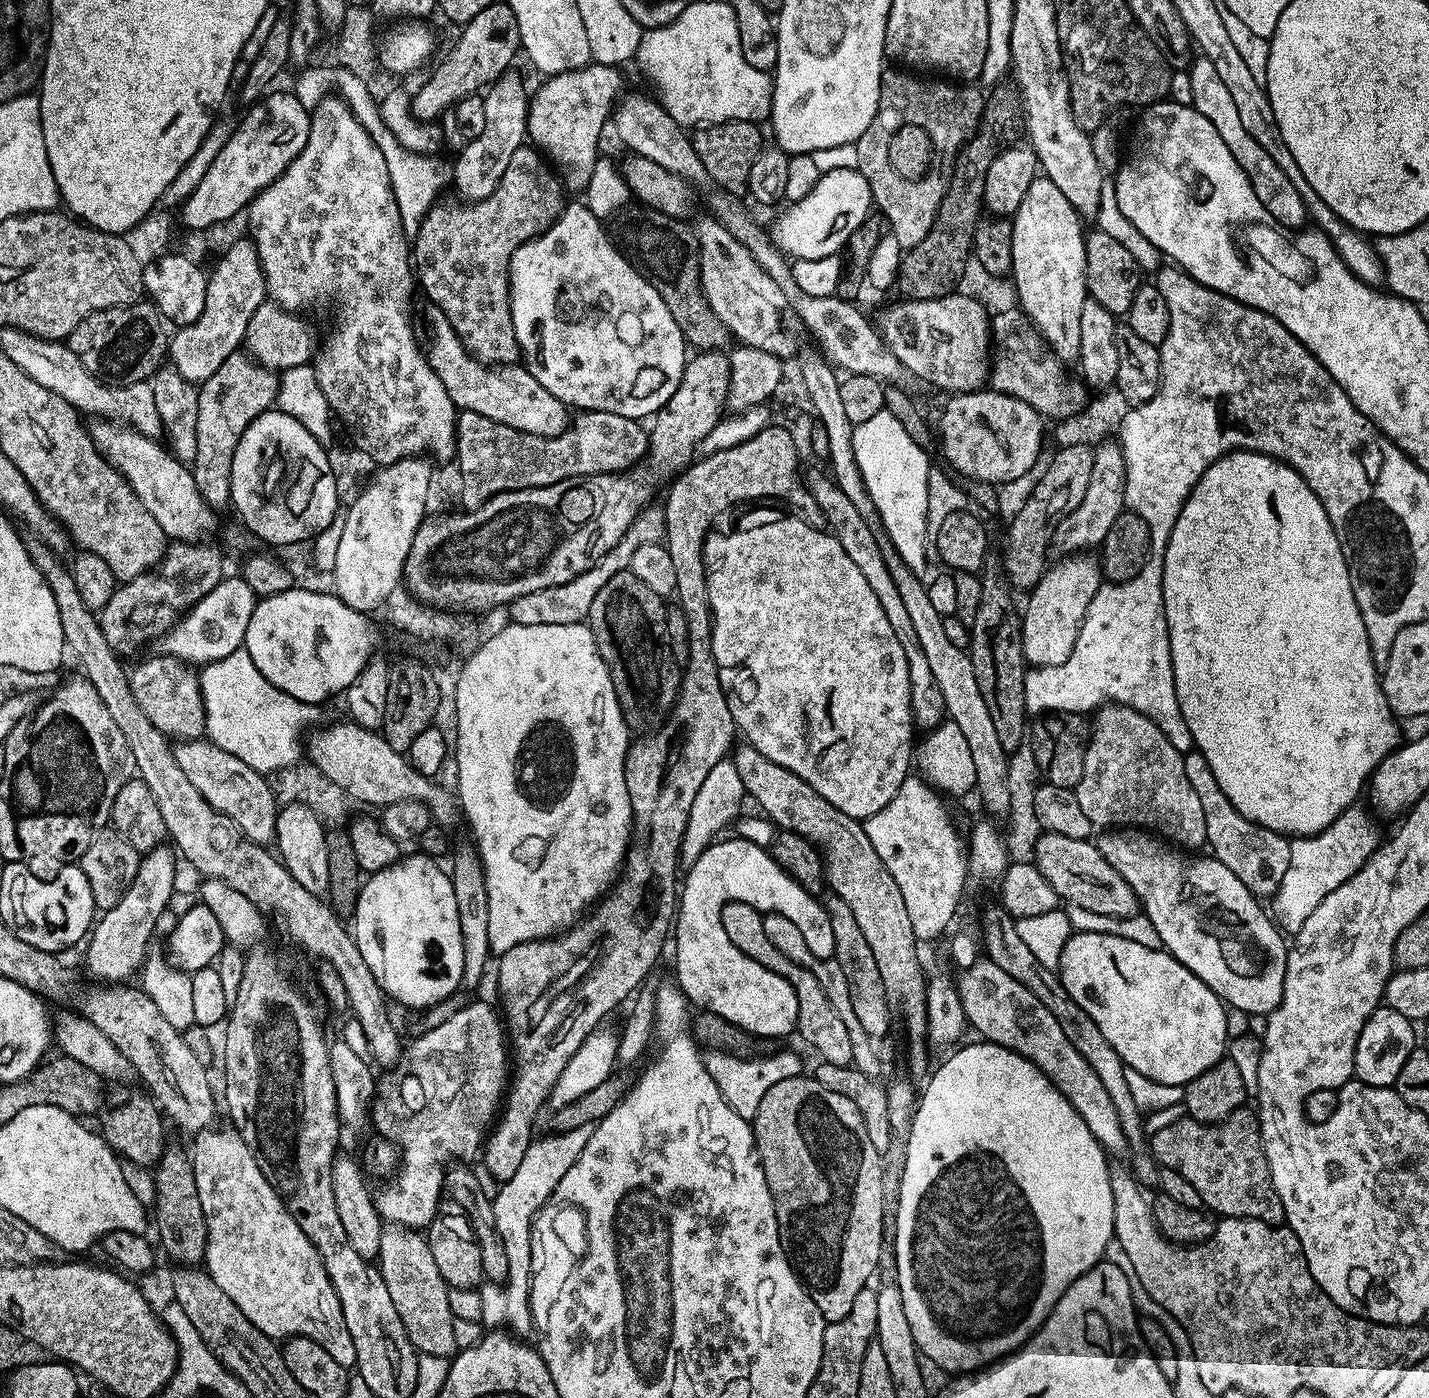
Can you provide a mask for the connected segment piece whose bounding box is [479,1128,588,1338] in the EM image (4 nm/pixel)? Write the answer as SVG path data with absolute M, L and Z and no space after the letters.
M575 1128L559 1134L544 1134L541 1140L540 1137L533 1139L532 1145L528 1147L528 1156L522 1158L514 1178L499 1185L496 1199L492 1201L494 1222L498 1222L498 1234L502 1234L502 1242L506 1246L508 1278L503 1286L488 1282L479 1289L482 1312L488 1312L492 1320L500 1320L504 1326L512 1320L508 1328L516 1324L511 1331L520 1328L515 1334L517 1337L527 1337L534 1328L532 1309L528 1306L528 1290L532 1282L532 1221L536 1219L536 1213L548 1203L558 1182L562 1182L566 1170L574 1166L576 1156L582 1154L587 1133L585 1128Z

